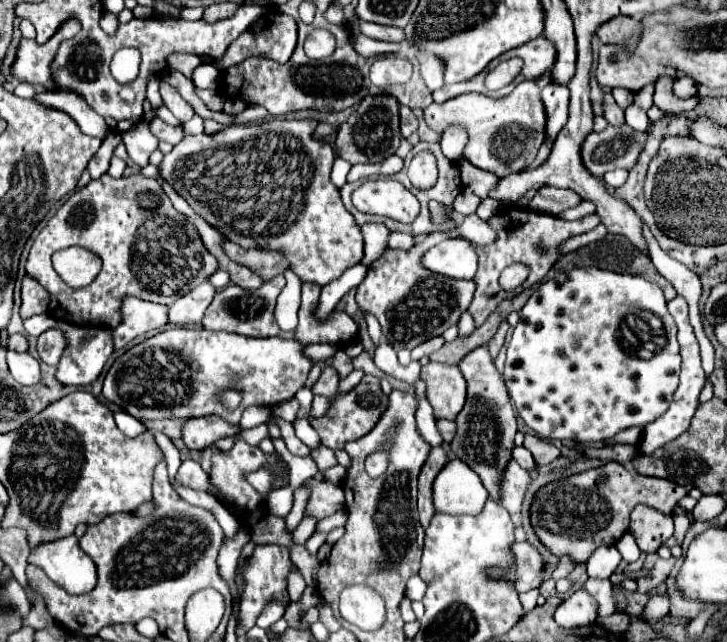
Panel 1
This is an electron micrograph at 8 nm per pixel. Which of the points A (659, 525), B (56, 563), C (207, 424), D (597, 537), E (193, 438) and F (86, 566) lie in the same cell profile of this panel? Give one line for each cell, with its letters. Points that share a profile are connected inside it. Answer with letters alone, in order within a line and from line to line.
A
B F
C E
D

